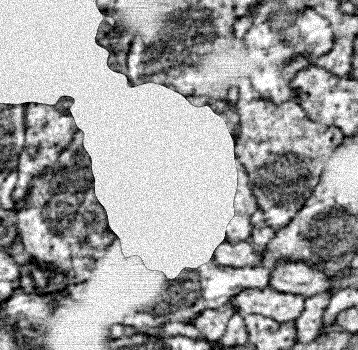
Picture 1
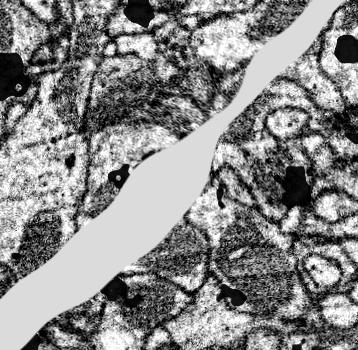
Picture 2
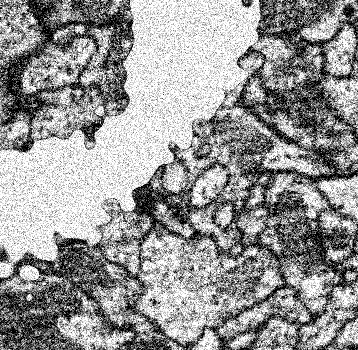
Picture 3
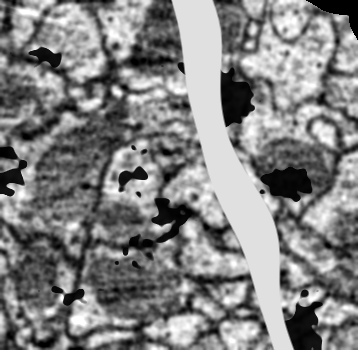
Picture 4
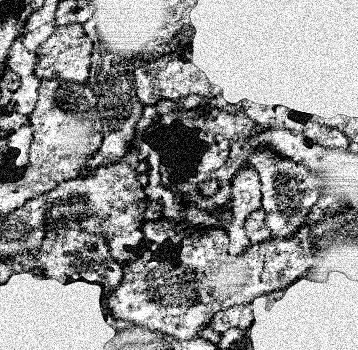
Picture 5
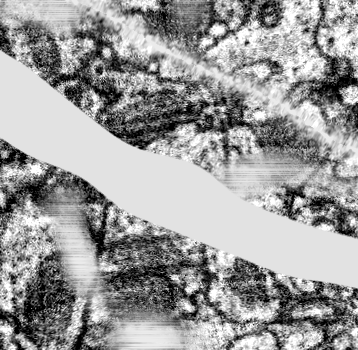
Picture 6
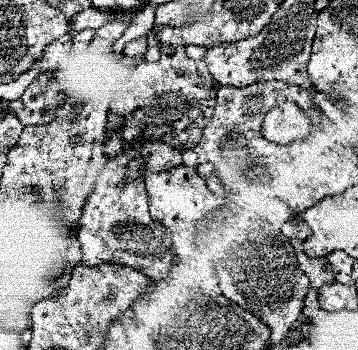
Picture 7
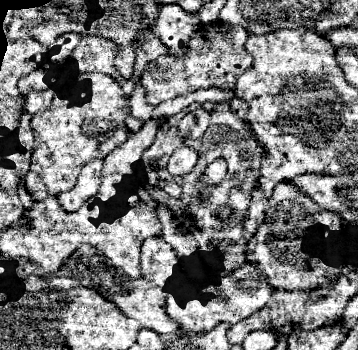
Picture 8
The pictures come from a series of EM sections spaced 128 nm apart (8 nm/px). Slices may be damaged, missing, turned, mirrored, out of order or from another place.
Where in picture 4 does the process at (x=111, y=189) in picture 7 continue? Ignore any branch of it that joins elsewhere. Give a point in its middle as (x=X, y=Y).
(x=130, y=210)

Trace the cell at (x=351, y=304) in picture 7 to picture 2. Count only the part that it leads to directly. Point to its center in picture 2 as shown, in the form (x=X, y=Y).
(x=337, y=310)

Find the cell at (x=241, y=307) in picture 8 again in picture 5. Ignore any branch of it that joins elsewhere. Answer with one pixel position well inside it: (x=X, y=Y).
(x=183, y=277)

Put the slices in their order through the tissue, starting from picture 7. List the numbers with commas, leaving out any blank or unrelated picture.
7, 2, 6, 4, 1, 5, 3, 8

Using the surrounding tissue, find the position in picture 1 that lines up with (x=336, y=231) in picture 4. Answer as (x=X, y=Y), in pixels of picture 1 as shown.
(x=318, y=234)

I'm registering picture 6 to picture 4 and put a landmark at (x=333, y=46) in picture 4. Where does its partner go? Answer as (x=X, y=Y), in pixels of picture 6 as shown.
(x=326, y=25)

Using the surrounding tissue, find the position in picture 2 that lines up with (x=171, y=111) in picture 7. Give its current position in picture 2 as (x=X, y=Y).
(x=155, y=84)

